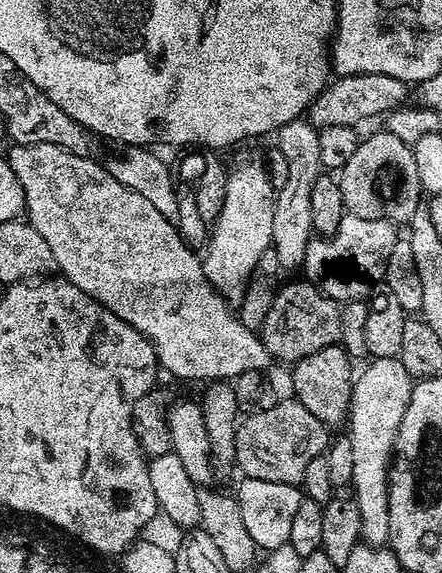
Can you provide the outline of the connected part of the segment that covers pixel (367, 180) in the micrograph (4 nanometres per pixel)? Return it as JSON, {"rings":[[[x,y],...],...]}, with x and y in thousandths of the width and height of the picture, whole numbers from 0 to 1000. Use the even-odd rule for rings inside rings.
{"rings":[[[857,232],[826,239],[810,265],[801,265],[776,297],[767,298],[781,368],[819,377],[819,384],[873,380],[898,389],[930,389],[932,372],[946,363],[941,344],[955,339],[930,253],[889,234]]]}

